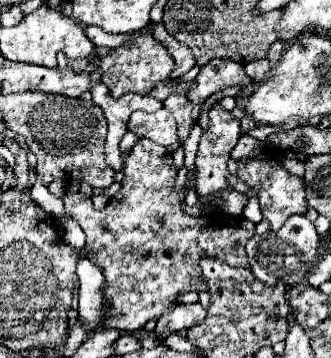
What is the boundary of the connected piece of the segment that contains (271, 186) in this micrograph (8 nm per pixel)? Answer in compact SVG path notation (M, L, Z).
M268 149L266 157L262 157L262 159L238 161L236 177L256 191L256 197L258 197L260 207L262 207L262 215L270 223L272 231L280 229L290 215L296 215L296 213L304 215L306 209L308 209L306 207L306 199L304 199L302 179L296 177L296 175L290 175L282 167L282 151L278 151L278 149Z

